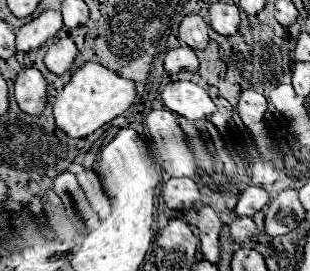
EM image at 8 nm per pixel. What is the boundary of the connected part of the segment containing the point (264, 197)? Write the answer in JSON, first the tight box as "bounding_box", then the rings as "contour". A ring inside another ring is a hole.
{"bounding_box":[236,185,270,217],"contour":[[[250,185],[240,195],[240,199],[236,203],[236,213],[238,215],[250,215],[252,217],[256,211],[260,211],[264,205],[268,205],[268,201],[270,201],[270,197],[268,197],[268,193],[262,187]]]}

